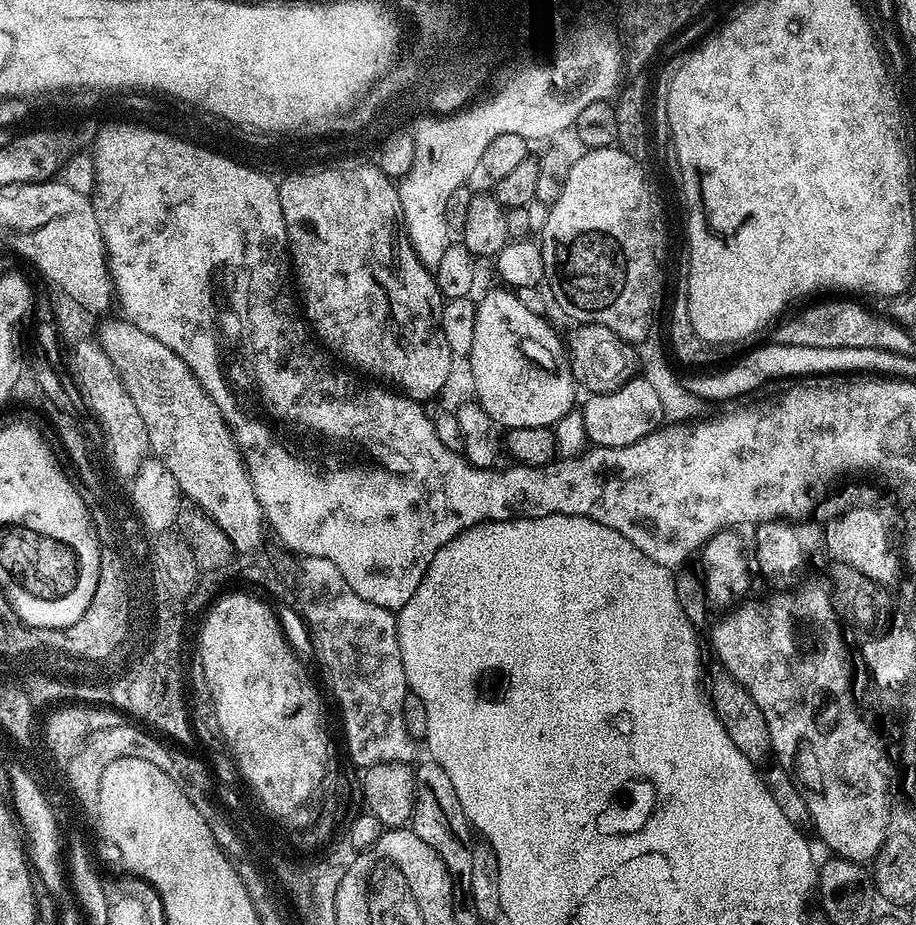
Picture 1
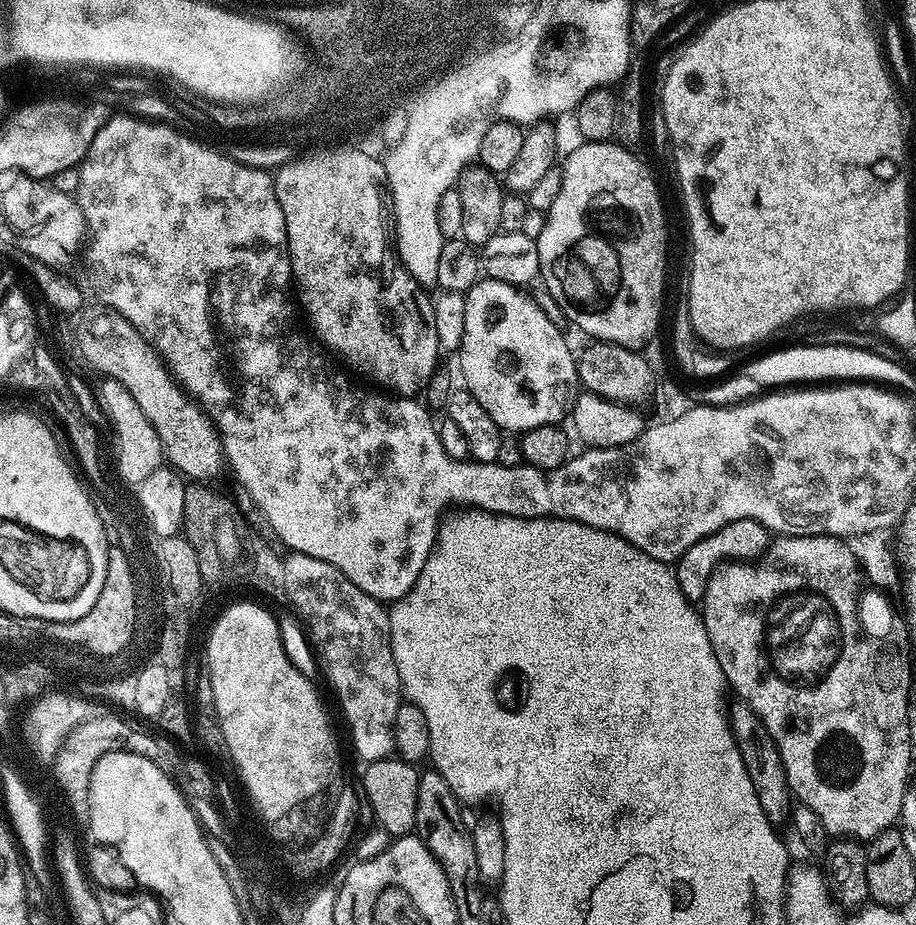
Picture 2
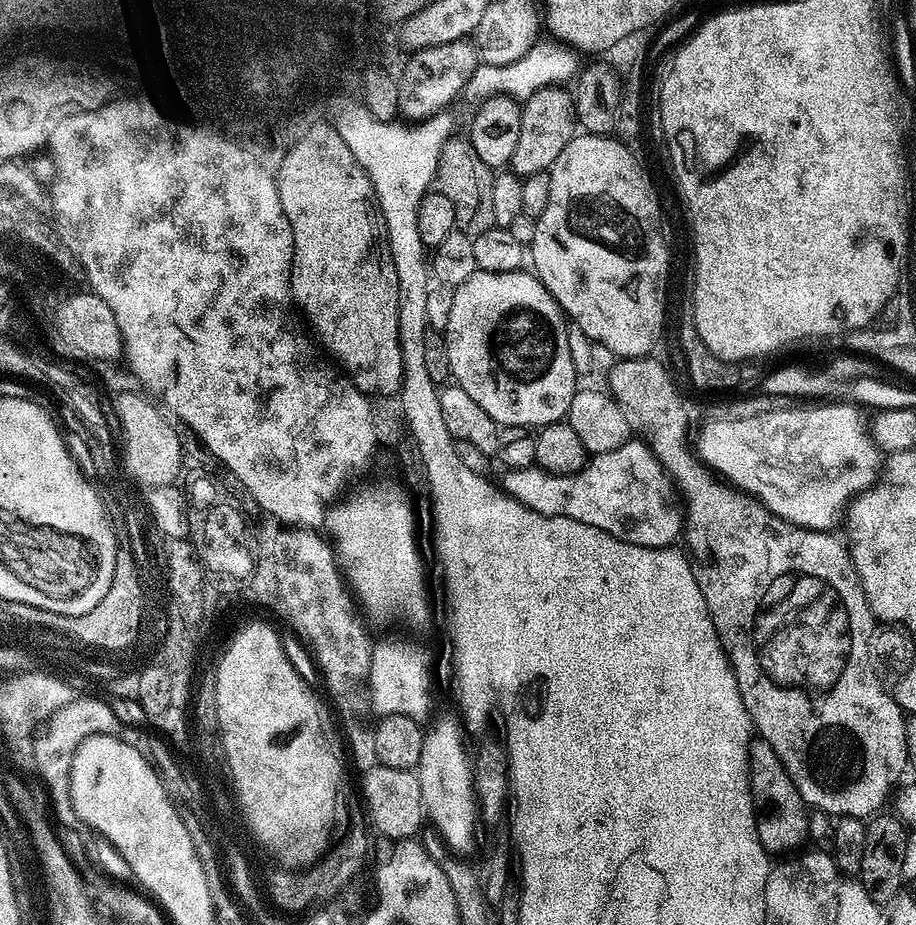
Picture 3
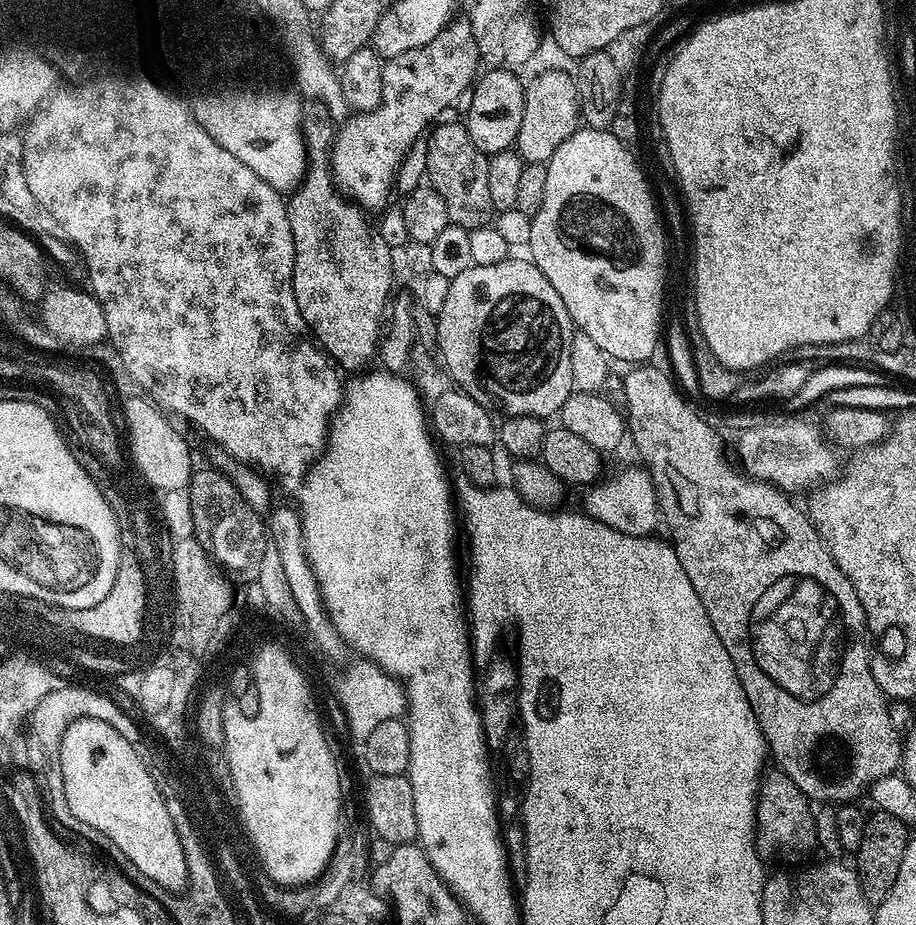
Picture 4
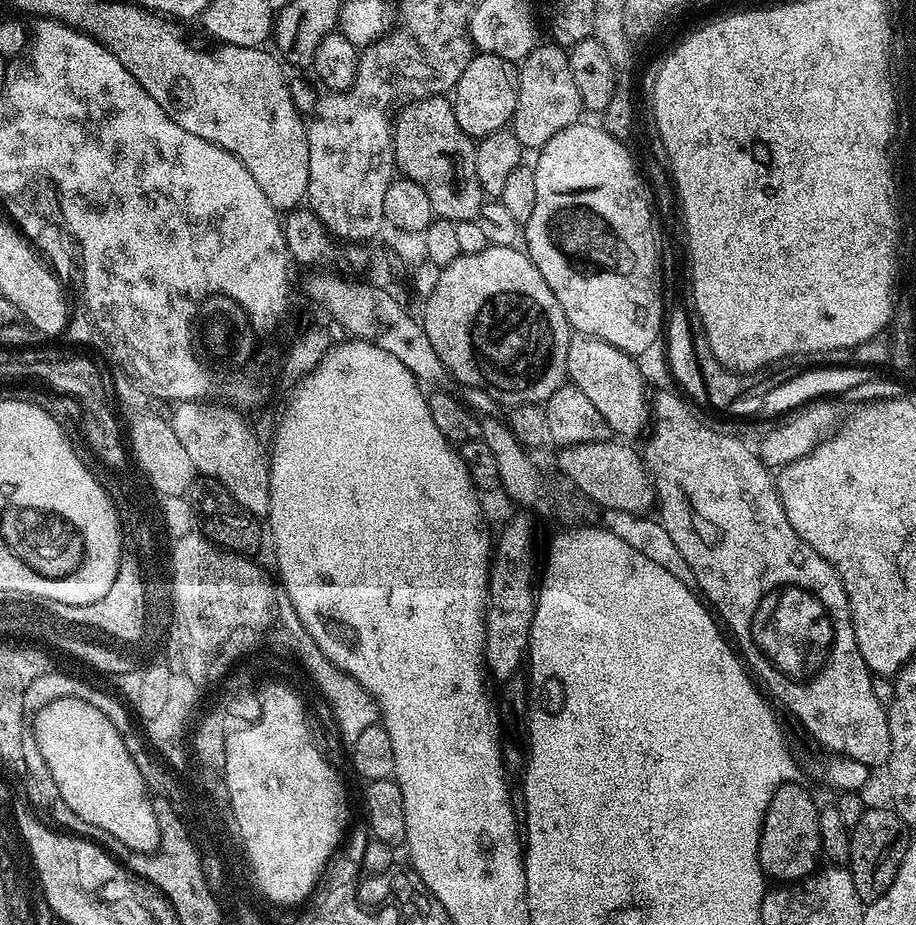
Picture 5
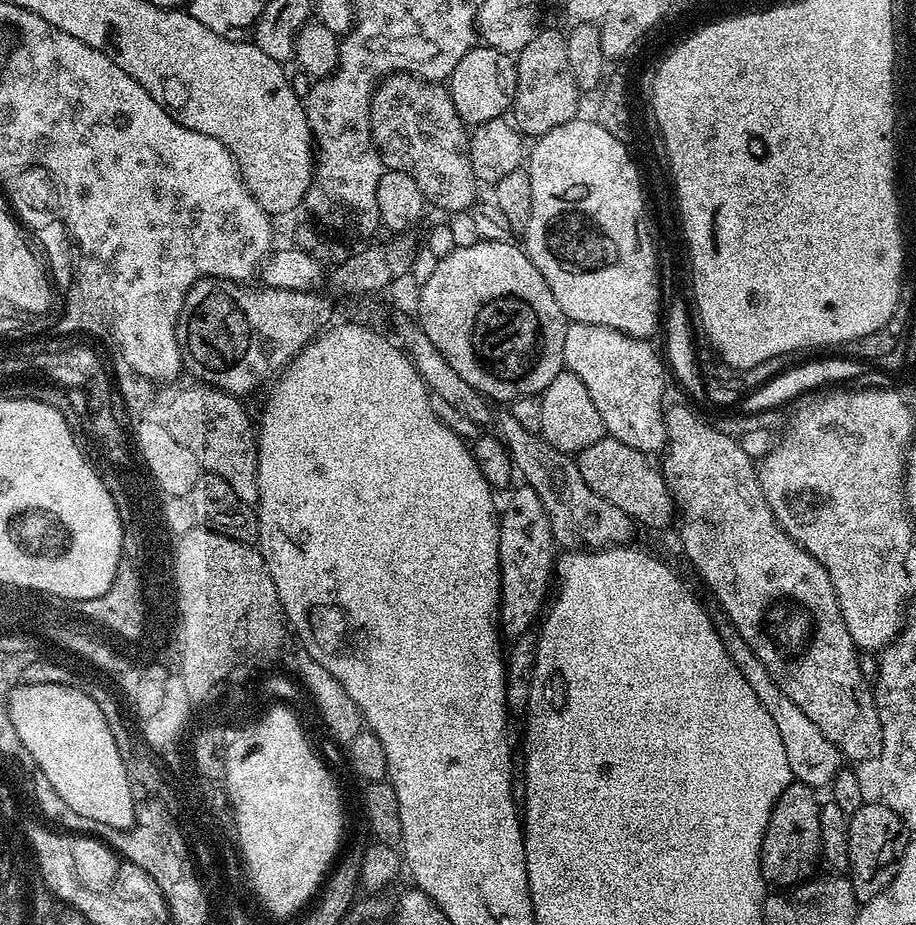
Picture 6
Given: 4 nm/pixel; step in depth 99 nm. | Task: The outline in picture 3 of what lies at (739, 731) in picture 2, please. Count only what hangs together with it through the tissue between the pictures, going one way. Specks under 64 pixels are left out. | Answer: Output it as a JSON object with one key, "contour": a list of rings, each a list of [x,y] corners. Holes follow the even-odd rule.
{"contour":[[[754,738],[748,743],[748,781],[752,787],[752,806],[756,810],[756,829],[762,846],[770,854],[795,853],[801,847],[799,844],[808,840],[809,809],[770,742]]]}

